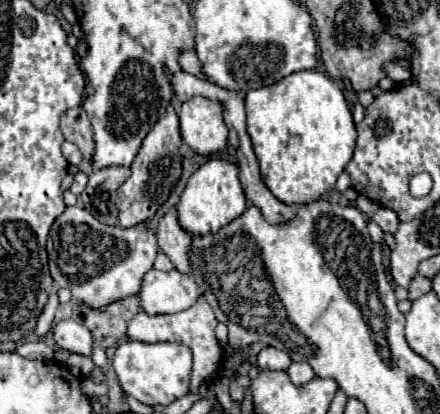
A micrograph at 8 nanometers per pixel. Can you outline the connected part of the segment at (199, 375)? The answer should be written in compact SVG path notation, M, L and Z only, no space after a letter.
M198 297L198 301L182 313L172 313L172 315L146 315L146 313L138 313L130 325L128 325L128 337L132 341L142 341L142 343L160 343L160 341L170 341L170 343L182 343L188 345L192 349L192 373L190 373L190 393L196 393L198 387L202 383L210 383L218 377L222 359L224 359L224 351L214 335L214 327L218 325L214 309L208 305L206 297Z

